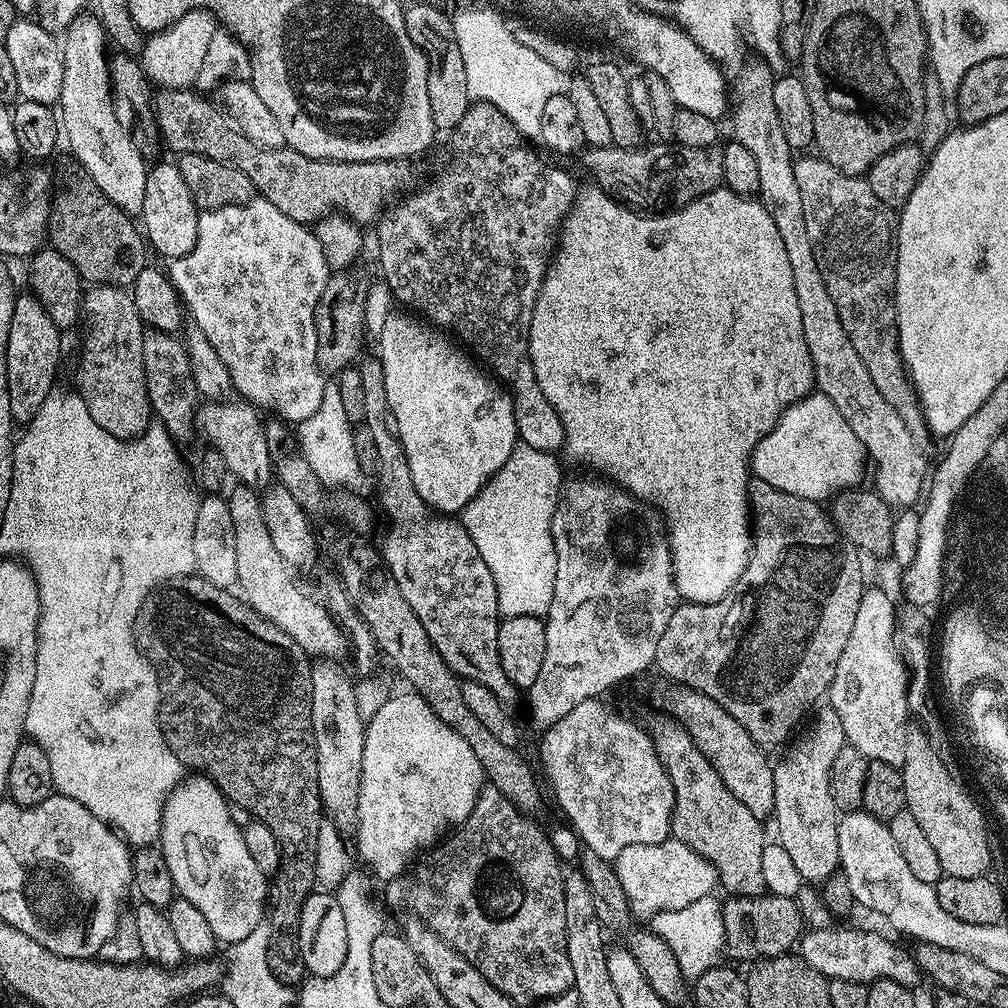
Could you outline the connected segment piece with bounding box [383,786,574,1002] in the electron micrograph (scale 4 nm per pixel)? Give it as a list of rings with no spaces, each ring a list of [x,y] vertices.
[[[485,786],[480,789],[480,799],[474,810],[459,825],[458,830],[453,831],[443,842],[437,843],[423,858],[417,859],[401,876],[396,876],[383,885],[384,900],[390,907],[405,908],[408,911],[406,913],[419,919],[458,954],[468,959],[497,990],[517,1002],[549,1000],[552,996],[573,991],[574,982],[574,966],[570,966],[570,954],[566,954],[566,894],[562,892],[564,868],[556,857],[556,851],[552,849],[551,839],[532,820],[534,819],[520,812],[497,788]]]

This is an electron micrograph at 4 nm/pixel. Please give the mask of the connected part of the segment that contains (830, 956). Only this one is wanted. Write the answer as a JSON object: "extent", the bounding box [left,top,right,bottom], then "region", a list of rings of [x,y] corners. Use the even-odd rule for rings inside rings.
{"extent":[798,928,922,989],"region":[[[839,928],[805,931],[798,941],[798,955],[814,970],[818,970],[829,980],[893,980],[910,989],[917,987],[922,973],[915,959],[908,956],[892,940],[879,936],[876,932],[859,932],[856,928]]]}

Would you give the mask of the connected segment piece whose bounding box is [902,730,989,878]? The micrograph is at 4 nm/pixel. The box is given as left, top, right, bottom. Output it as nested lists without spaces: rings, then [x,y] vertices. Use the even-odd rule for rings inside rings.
[[[909,731],[906,738],[906,762],[902,769],[906,810],[914,814],[914,819],[918,826],[922,826],[930,846],[934,846],[934,854],[938,854],[944,876],[974,878],[985,875],[989,861],[987,827],[981,825],[976,808],[957,789],[954,778],[944,772],[943,758],[940,752],[936,753],[935,746],[922,733]]]

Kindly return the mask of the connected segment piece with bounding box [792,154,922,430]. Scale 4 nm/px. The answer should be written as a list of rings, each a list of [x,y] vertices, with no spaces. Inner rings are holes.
[[[800,154],[792,161],[794,166],[794,180],[798,182],[798,190],[802,190],[802,218],[806,218],[806,234],[810,238],[810,250],[814,250],[814,262],[818,262],[818,270],[822,273],[822,278],[826,281],[826,290],[830,294],[830,299],[834,301],[834,307],[838,310],[838,318],[842,321],[842,330],[846,330],[846,338],[850,338],[850,342],[854,345],[854,350],[858,350],[858,358],[862,358],[862,362],[866,366],[866,370],[870,370],[870,378],[874,382],[874,386],[878,386],[878,394],[882,394],[882,398],[886,398],[886,402],[890,402],[892,407],[899,416],[905,420],[909,428],[916,430],[921,427],[922,413],[920,405],[916,399],[916,390],[912,387],[912,381],[905,369],[904,362],[900,358],[900,351],[896,346],[896,314],[892,306],[892,287],[894,286],[894,278],[896,277],[896,221],[893,209],[882,202],[882,198],[878,198],[878,194],[874,194],[874,190],[870,190],[867,179],[860,176],[851,176],[842,170],[838,170],[834,166],[830,166],[830,162],[819,154],[813,156],[804,156],[808,154]]]

